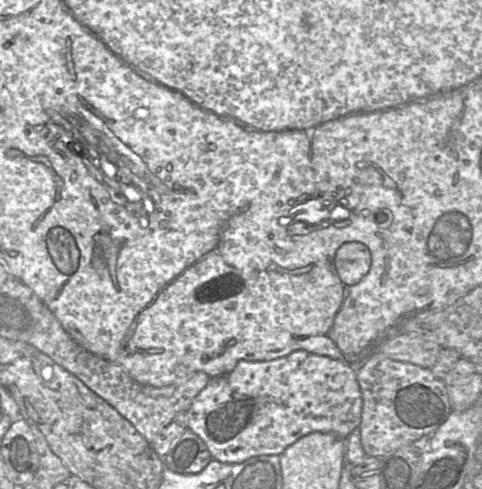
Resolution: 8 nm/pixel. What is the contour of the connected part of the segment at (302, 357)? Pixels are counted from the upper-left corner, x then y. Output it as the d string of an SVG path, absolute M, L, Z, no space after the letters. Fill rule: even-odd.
M298 350L269 361L241 360L228 374L211 378L187 409L186 424L204 441L214 460L230 464L260 455L281 455L287 447L313 432L332 432L347 438L359 426L362 408L356 366Z

